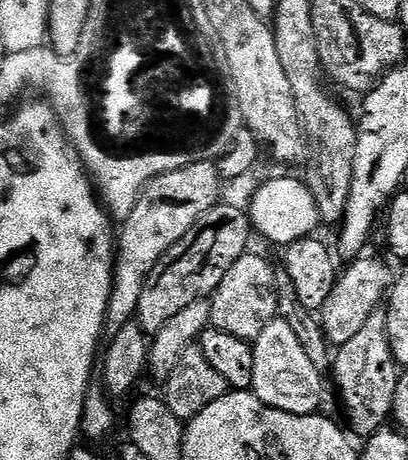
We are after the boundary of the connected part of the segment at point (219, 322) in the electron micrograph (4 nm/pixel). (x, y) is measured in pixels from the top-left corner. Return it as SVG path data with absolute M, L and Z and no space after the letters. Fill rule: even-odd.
M246 251L243 256L229 268L227 275L219 283L219 287L211 294L211 325L212 328L222 329L236 337L242 337L244 341L254 342L267 327L269 321L277 317L275 279L273 278L274 266L269 265L265 257L260 257L254 251Z

